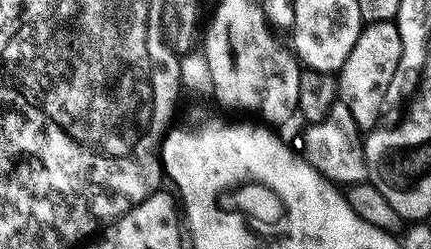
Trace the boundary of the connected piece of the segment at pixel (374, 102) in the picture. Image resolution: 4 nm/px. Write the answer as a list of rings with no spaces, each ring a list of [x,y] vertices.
[[[396,21],[392,22],[370,22],[364,27],[355,44],[351,48],[351,56],[347,56],[347,64],[339,71],[336,79],[340,101],[347,104],[351,116],[355,120],[357,129],[362,132],[374,130],[382,121],[381,113],[385,110],[385,97],[389,94],[389,89],[393,86],[393,77],[397,74],[397,65],[401,62],[401,34]]]

